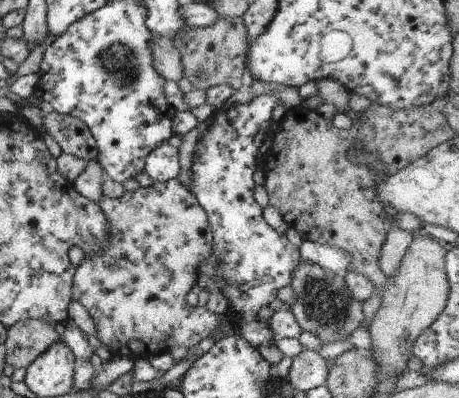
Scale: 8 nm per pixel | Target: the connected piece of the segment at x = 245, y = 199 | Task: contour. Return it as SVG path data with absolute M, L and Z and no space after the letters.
M255 95L248 103L224 103L215 109L209 118L207 131L203 137L198 137L194 146L191 160L190 183L187 189L195 197L203 211L206 212L209 227L212 233L212 254L219 259L217 267L213 267L213 277L219 285L221 295L227 299L229 316L241 336L256 350L259 346L273 346L273 333L267 325L269 317L275 310L269 307L275 301L277 291L291 283L291 273L295 271L300 255L297 246L291 244L285 234L279 235L273 231L263 219L262 209L253 199L254 181L253 172L257 165L257 153L263 139L271 132L271 110L275 105L275 95Z

